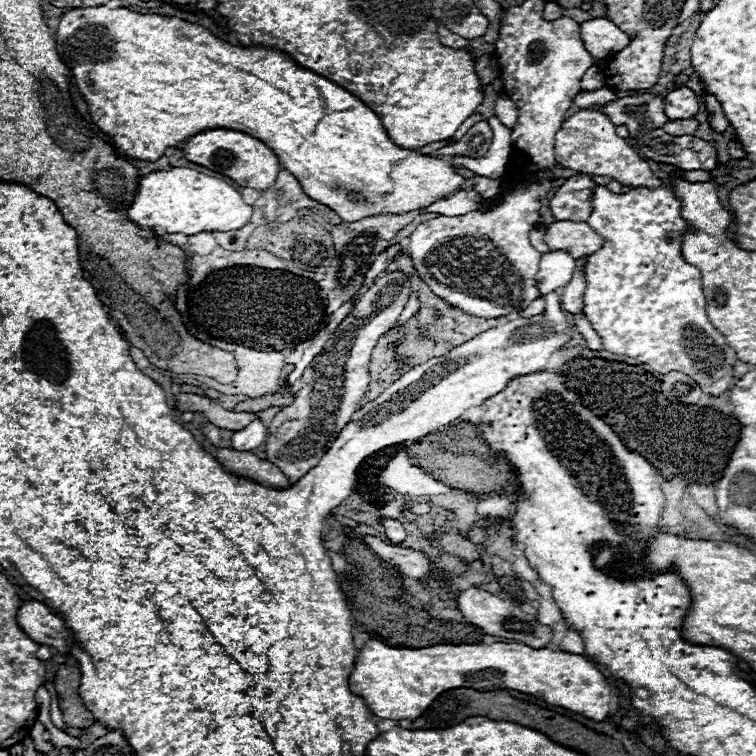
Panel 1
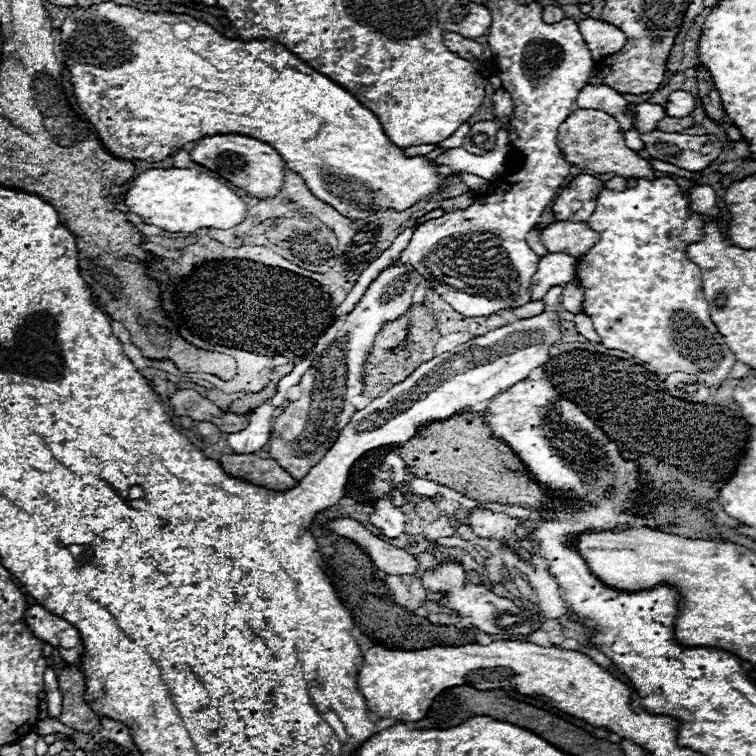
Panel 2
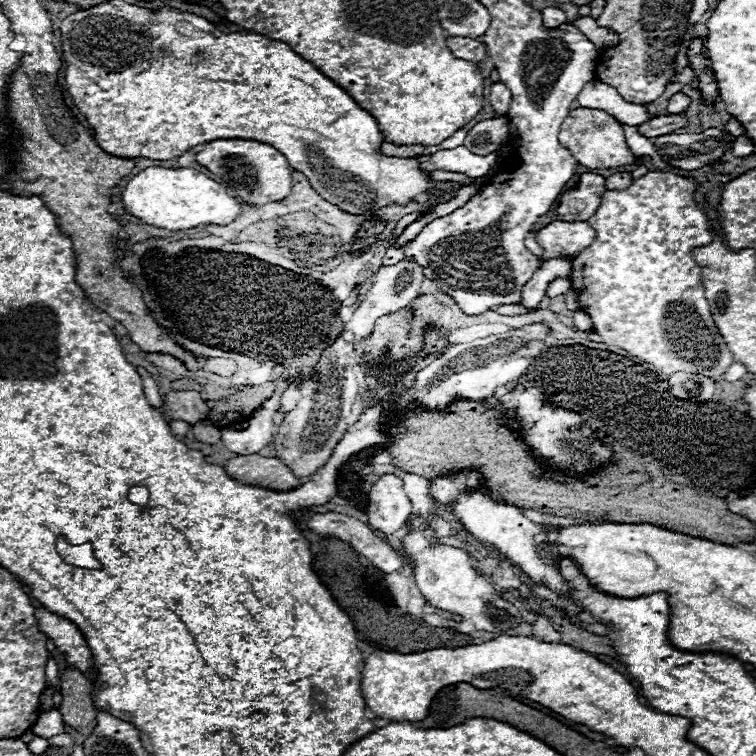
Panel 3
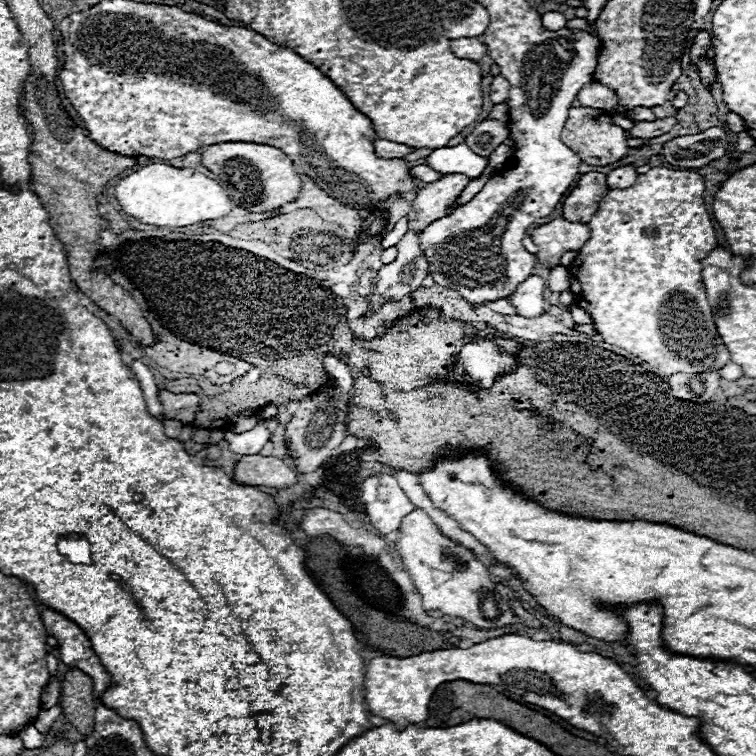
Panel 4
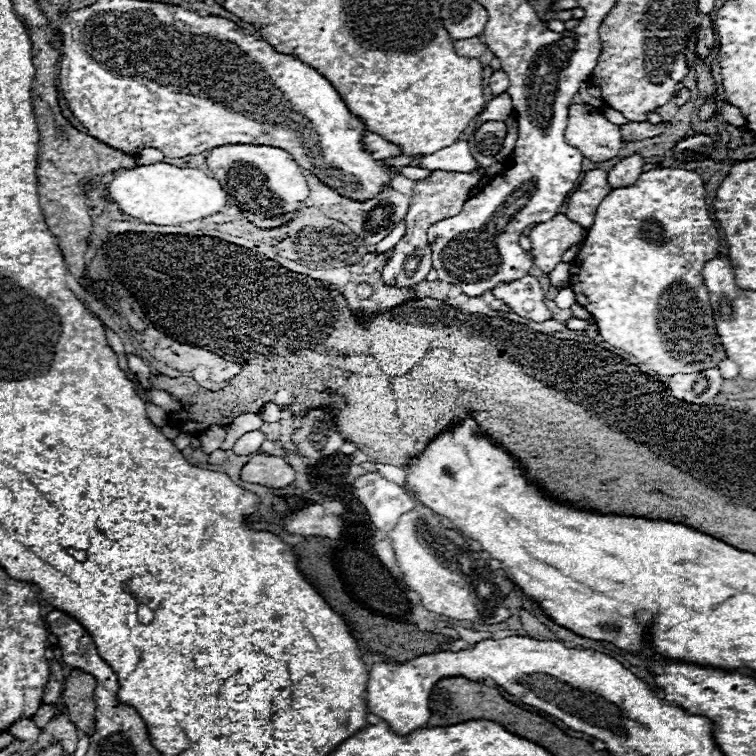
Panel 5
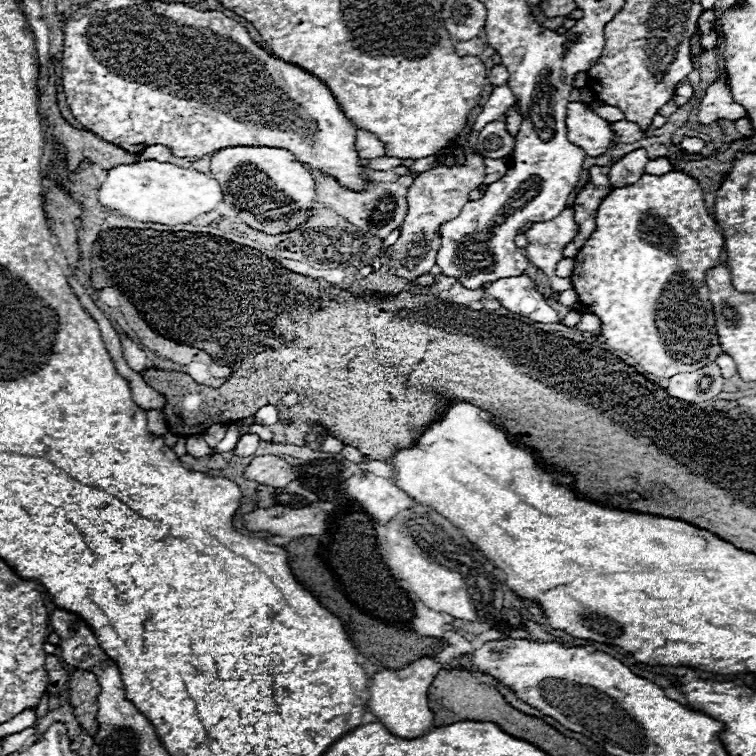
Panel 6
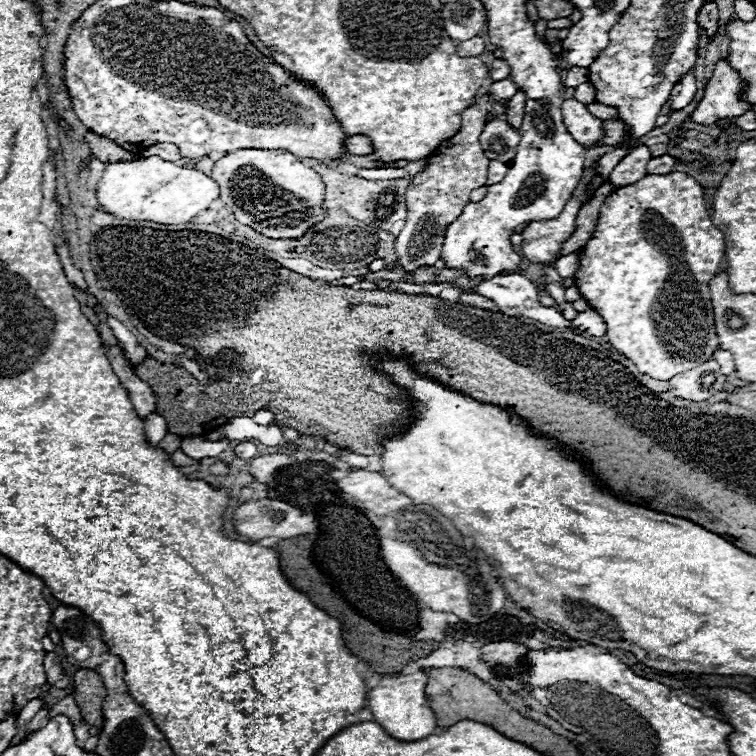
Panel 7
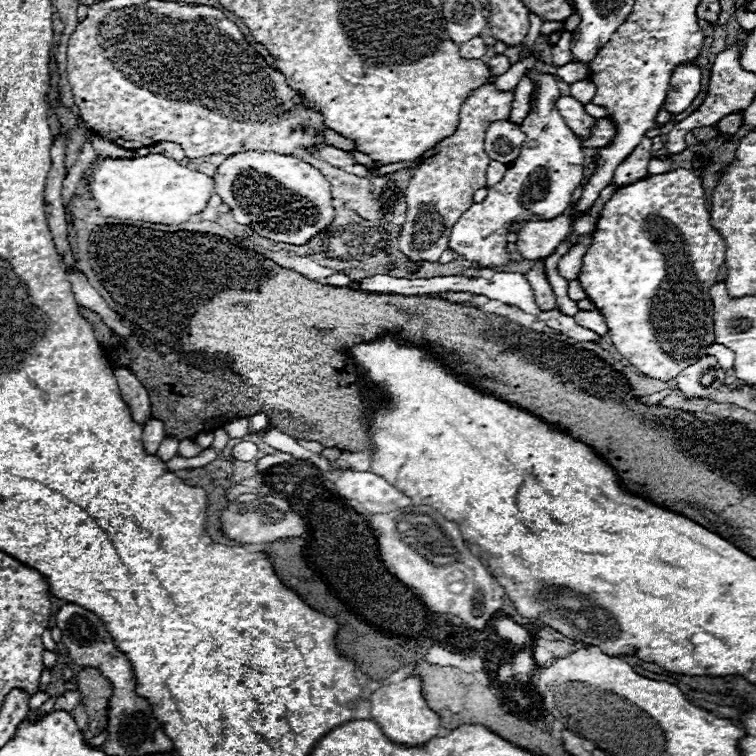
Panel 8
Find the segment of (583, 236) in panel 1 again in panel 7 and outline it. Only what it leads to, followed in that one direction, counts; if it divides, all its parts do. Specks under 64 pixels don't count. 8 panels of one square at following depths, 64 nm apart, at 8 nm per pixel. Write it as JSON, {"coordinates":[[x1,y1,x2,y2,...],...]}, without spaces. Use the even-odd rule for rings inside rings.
{"coordinates":[[570,198,568,206,558,218,552,218,548,222,532,222,522,232,522,256,526,256,528,262,544,264,558,256,560,244,572,236,576,230,576,216,582,202,578,198]]}

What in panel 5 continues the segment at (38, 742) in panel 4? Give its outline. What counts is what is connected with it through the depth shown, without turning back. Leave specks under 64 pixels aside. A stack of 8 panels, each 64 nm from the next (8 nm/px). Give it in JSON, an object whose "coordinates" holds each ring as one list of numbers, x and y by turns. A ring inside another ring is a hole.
{"coordinates":[[20,718,20,722,14,722,10,726,10,730,4,734,10,734,10,736,16,736,16,738,22,738,22,740,30,740,30,742,36,742,38,738,38,726,36,722,32,722,32,718]]}

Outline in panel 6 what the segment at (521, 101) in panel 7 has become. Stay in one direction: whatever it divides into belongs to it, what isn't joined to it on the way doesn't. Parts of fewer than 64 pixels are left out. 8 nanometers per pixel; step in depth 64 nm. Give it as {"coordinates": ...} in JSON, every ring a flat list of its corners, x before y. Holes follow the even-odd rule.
{"coordinates":[[518,102,506,112,506,118,504,118,504,122,506,122,506,128,508,128,508,132,512,134,512,136,516,136,516,132,518,132,518,128,520,128,520,122,522,122,522,114,520,114,520,108,518,108]]}

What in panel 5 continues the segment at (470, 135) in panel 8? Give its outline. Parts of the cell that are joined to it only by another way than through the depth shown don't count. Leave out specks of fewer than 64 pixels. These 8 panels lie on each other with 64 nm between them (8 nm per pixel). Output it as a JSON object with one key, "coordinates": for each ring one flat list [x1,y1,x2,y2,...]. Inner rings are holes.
{"coordinates":[[436,170,428,178,418,180,412,188,412,198,410,198,410,210,406,214,406,234,404,238,394,246,394,254,388,260,388,264,382,270,382,278,386,284,392,286,414,286,426,278,426,274,432,270,432,244,426,242,428,238,428,228,434,226,436,222,444,218,456,216,464,202,468,200,468,192,480,182,482,172,444,172]]}

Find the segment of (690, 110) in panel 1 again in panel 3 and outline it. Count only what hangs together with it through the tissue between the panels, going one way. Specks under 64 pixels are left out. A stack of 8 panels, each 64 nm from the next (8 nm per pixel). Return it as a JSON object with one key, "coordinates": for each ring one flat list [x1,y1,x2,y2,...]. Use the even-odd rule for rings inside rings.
{"coordinates":[[678,92,678,94,674,94,674,96,670,98,670,102,668,102,668,112,670,112,670,114,680,114,680,112,684,112,688,106,690,106,690,98,688,98,686,94]]}

